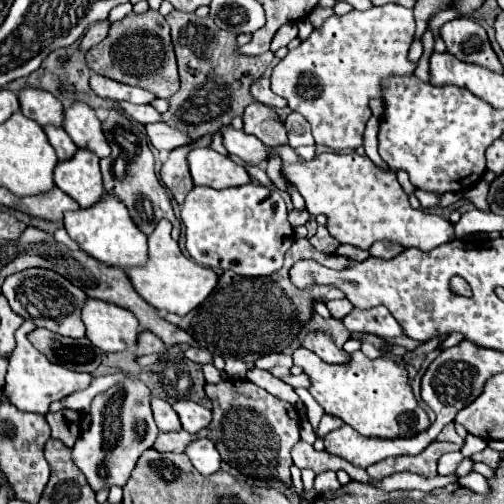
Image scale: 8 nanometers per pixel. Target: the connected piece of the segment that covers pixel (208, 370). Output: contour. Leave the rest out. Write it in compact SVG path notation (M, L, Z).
M207 363L207 365L203 365L203 375L205 375L205 379L207 379L207 383L219 383L219 381L223 381L223 379L227 379L227 375L225 375L225 371L219 371L219 369L215 369L211 363Z

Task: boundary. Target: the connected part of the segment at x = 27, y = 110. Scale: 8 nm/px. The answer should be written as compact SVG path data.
M23 87L17 97L19 97L21 113L25 117L37 121L39 125L57 125L57 127L61 127L63 105L49 91L35 89L35 87Z

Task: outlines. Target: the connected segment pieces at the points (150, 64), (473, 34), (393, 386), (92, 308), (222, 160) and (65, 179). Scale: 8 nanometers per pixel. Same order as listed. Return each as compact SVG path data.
M159 11L129 13L121 21L113 23L109 35L95 47L87 51L87 65L109 79L119 83L135 85L147 89L161 99L169 99L179 89L179 73L175 63L175 53L171 45L171 33L165 17Z
M459 17L459 19L445 23L439 29L439 33L447 45L447 51L453 53L455 57L459 57L461 61L477 63L491 71L503 73L503 67L497 59L495 51L489 45L487 33L479 23L475 23L467 17Z
M295 349L293 363L303 367L311 385L309 391L327 415L335 415L367 437L413 437L429 427L427 413L419 407L409 385L407 369L389 357L369 359L355 351L351 365L327 365L307 349Z
M87 299L81 311L81 319L87 329L85 337L101 351L125 351L127 347L135 347L135 341L139 337L139 321L127 309L119 309L117 305L111 305L107 301Z
M195 147L187 153L189 171L195 185L207 185L213 189L235 187L249 183L247 171L233 163L229 157L213 151L211 147Z
M77 149L71 159L59 161L53 169L53 181L81 207L89 207L105 195L99 173L99 157L89 149Z

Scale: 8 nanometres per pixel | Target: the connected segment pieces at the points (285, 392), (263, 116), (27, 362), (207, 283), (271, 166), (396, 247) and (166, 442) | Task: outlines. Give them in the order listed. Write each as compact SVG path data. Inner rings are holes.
M251 367L251 369L247 369L247 379L249 379L251 383L259 385L261 389L269 391L271 395L275 395L275 397L291 403L295 409L301 409L301 407L303 407L303 403L301 403L299 395L295 393L295 389L289 387L289 385L285 385L285 383L279 381L277 377L273 377L269 371L261 371L261 369L257 369L257 367Z
M251 103L243 113L243 123L243 131L263 141L263 145L269 149L287 143L287 131L283 129L283 121L271 107L263 103Z
M25 321L25 323L17 329L17 333L15 333L15 337L17 337L17 349L15 349L15 353L13 353L11 359L9 359L7 381L5 381L3 391L5 391L5 395L9 397L9 401L11 401L13 405L17 405L17 409L21 409L21 411L33 411L33 413L45 415L45 413L49 411L49 405L51 405L53 401L57 401L57 399L61 399L61 397L65 397L65 395L69 395L69 393L75 393L75 391L85 389L85 387L89 385L89 381L91 381L91 375L89 375L89 373L83 373L83 375L81 375L81 373L75 373L75 371L69 371L69 369L61 367L61 365L51 363L43 353L39 353L39 351L29 343L27 333L33 331L33 329L37 329L37 327L33 325L33 321Z
M161 219L155 227L155 231L149 235L149 259L141 267L129 267L127 277L133 283L133 289L155 309L187 315L191 309L195 309L199 303L207 299L207 295L217 285L217 273L213 269L207 269L203 265L197 265L195 261L187 259L177 241L171 237L171 223L167 219Z
M274 155L273 157L269 158L269 160L266 163L265 169L266 169L267 175L271 179L272 183L278 189L288 192L286 183L284 182L282 175L280 175L281 159L279 159L279 157L277 157L277 155Z
M377 241L375 245L371 245L369 253L373 257L381 257L381 259L391 259L395 255L399 255L403 251L403 245L395 243L395 241Z
M177 431L177 433L159 433L153 449L157 451L173 451L173 453L183 453L187 443L189 443L189 433L187 431Z

